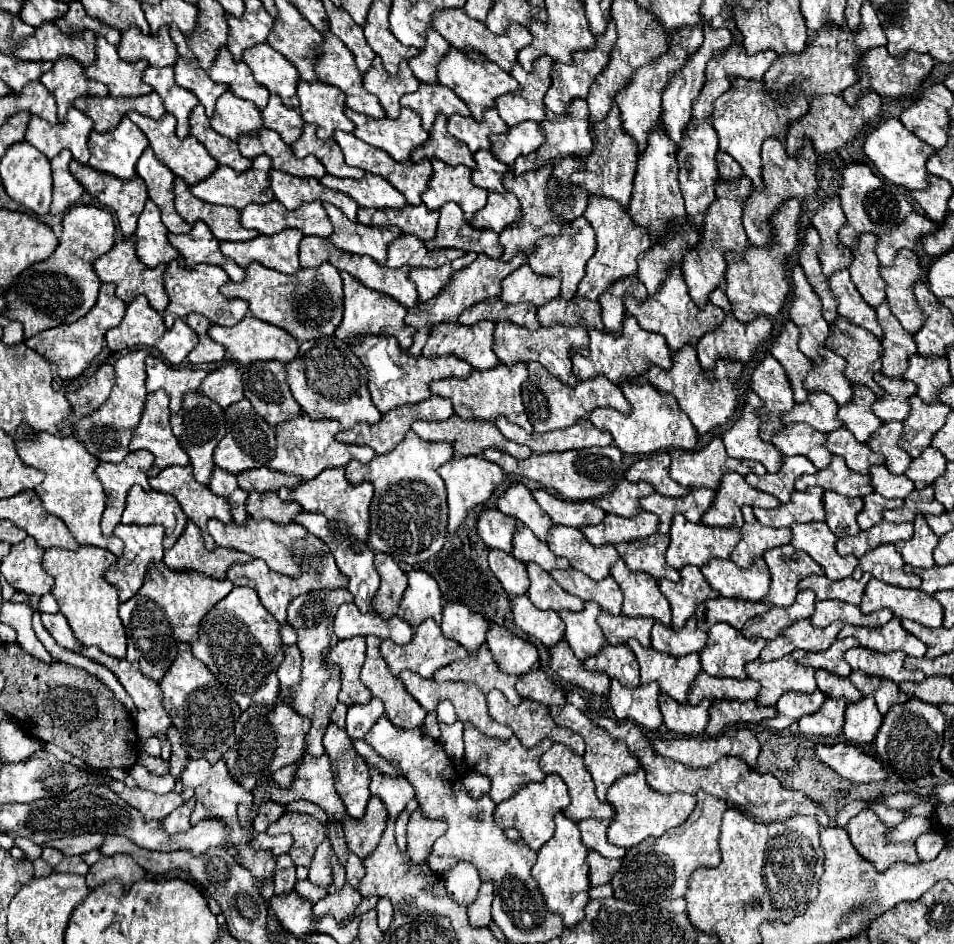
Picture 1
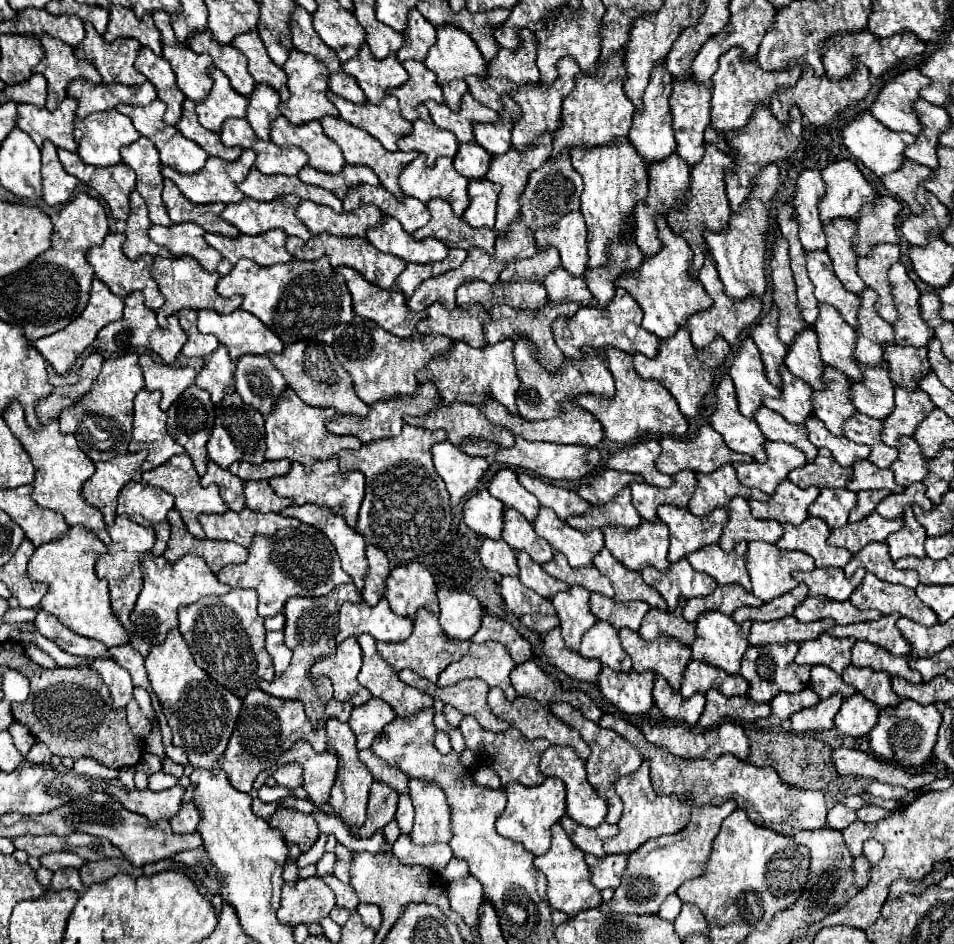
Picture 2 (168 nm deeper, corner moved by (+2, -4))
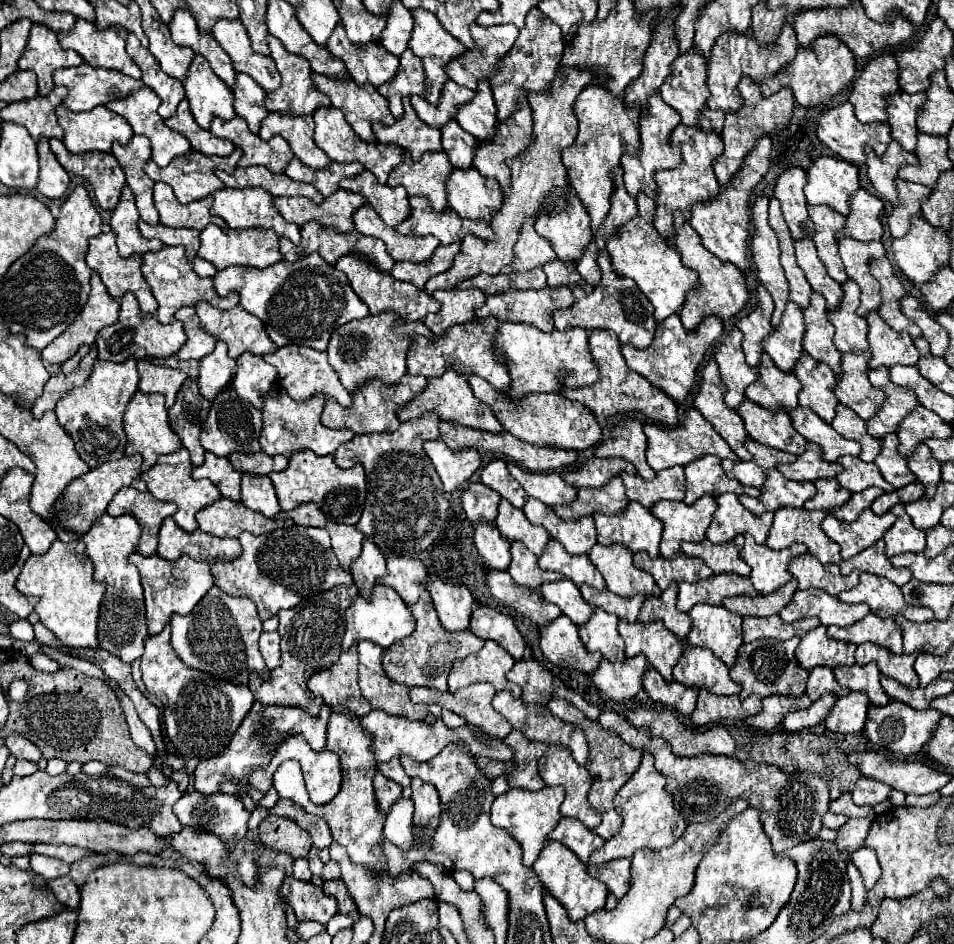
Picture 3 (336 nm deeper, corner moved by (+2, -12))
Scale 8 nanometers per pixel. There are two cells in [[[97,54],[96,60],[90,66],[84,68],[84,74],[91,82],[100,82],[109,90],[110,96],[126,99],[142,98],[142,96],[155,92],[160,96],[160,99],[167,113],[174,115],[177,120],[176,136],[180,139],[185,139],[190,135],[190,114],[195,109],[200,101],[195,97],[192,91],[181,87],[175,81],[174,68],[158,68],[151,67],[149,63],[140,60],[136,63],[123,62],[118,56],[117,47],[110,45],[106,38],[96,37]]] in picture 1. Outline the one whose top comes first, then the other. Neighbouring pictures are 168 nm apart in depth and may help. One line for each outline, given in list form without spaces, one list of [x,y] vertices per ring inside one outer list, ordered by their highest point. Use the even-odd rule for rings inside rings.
[[[97,36],[96,47],[96,60],[84,68],[87,79],[103,83],[110,96],[116,99],[142,98],[153,92],[152,87],[143,81],[143,71],[149,63],[143,60],[136,63],[123,62],[118,56],[117,47],[110,45],[106,38]]]
[[[148,66],[143,71],[143,81],[160,96],[166,112],[174,115],[176,136],[180,139],[188,137],[191,134],[190,114],[200,104],[198,97],[175,81],[174,68]]]

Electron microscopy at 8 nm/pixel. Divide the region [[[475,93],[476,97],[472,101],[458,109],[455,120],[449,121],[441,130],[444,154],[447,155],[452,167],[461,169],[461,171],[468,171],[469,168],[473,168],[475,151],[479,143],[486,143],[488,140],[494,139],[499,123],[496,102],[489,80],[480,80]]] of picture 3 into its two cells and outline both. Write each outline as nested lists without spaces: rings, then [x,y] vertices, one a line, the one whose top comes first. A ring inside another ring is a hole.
[[[480,80],[476,97],[464,104],[456,114],[458,125],[479,143],[494,139],[497,126],[497,108],[489,80]]]
[[[456,120],[449,121],[441,130],[441,143],[444,154],[455,169],[468,171],[473,168],[475,151],[479,142],[458,125]]]

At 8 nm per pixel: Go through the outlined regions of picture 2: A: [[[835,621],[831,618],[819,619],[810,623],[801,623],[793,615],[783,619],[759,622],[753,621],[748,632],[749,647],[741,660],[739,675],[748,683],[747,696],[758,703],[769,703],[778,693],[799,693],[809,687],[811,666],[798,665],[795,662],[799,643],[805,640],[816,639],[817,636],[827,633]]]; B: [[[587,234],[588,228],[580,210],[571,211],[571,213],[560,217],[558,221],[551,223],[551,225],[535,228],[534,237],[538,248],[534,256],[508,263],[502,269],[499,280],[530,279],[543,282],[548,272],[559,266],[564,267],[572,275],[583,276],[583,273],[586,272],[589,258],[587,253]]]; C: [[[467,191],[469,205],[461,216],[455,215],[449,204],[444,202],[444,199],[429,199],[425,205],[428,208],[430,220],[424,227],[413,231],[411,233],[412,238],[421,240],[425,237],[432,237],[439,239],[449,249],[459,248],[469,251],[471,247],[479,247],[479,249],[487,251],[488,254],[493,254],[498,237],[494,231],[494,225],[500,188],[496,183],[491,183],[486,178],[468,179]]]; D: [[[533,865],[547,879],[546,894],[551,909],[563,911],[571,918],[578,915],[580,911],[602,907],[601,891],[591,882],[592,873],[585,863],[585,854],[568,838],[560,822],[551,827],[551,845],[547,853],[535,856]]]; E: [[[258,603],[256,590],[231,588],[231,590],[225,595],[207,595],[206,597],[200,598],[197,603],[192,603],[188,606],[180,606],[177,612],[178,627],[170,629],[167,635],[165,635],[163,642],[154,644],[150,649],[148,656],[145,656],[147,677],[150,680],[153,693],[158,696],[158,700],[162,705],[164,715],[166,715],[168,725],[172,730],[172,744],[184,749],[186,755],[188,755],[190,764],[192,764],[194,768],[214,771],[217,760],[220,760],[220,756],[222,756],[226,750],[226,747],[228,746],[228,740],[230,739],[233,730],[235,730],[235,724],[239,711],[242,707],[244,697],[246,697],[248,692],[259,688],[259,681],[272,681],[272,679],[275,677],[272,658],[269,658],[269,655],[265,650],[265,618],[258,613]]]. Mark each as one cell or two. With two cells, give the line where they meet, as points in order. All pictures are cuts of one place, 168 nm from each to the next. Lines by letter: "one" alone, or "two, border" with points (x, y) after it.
A: two, border (798, 644), (795, 641), (788, 641), (749, 645)
B: two, border (538, 247), (548, 244), (553, 245), (558, 252), (561, 265)
C: two, border (461, 215), (470, 226), (493, 228)
D: one
E: two, border (178, 628), (193, 660), (212, 679), (229, 688), (242, 699)

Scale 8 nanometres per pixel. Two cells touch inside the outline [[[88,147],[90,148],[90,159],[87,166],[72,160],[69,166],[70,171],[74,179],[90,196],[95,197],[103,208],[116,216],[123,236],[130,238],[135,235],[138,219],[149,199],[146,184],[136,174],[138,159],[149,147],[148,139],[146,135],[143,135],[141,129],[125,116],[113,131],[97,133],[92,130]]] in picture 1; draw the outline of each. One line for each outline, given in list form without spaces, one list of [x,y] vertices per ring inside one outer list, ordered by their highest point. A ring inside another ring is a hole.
[[[125,116],[113,131],[97,133],[92,130],[88,147],[90,159],[87,165],[114,178],[129,180],[137,176],[136,164],[149,142],[141,129]]]
[[[75,160],[70,162],[69,168],[74,179],[82,185],[84,190],[88,192],[90,196],[95,197],[103,208],[111,211],[111,213],[116,216],[123,236],[130,238],[132,235],[135,235],[138,219],[140,218],[146,201],[149,199],[146,184],[143,183],[142,179],[135,176],[134,179],[121,180],[114,178],[113,175],[103,174],[102,171],[95,171],[90,165],[83,166]]]

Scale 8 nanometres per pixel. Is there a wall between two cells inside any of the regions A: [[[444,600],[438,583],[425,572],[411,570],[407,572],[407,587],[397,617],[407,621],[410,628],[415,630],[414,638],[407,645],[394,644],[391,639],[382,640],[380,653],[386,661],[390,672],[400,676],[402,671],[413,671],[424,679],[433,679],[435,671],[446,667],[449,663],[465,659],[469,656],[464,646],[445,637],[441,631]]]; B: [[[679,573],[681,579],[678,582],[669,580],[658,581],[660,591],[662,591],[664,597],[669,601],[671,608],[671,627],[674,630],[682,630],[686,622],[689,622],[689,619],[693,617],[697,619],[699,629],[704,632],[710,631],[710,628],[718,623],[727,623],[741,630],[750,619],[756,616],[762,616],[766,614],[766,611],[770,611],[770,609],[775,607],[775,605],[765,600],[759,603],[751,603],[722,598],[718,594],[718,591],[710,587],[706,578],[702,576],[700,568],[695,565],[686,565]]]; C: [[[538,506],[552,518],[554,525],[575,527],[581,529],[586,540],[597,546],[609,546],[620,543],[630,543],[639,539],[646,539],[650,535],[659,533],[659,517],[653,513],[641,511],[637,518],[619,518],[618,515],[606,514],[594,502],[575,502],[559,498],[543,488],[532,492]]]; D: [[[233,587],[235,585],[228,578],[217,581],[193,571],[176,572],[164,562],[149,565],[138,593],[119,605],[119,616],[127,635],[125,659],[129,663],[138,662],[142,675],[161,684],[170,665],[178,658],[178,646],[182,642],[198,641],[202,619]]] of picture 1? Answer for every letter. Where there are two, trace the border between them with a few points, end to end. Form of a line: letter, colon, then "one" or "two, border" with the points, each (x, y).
A: two, border (440, 626), (431, 618), (426, 618), (414, 629)
B: two, border (720, 596), (702, 602), (696, 608), (694, 616)
C: two, border (607, 514), (598, 524), (582, 526), (580, 528)
D: one

